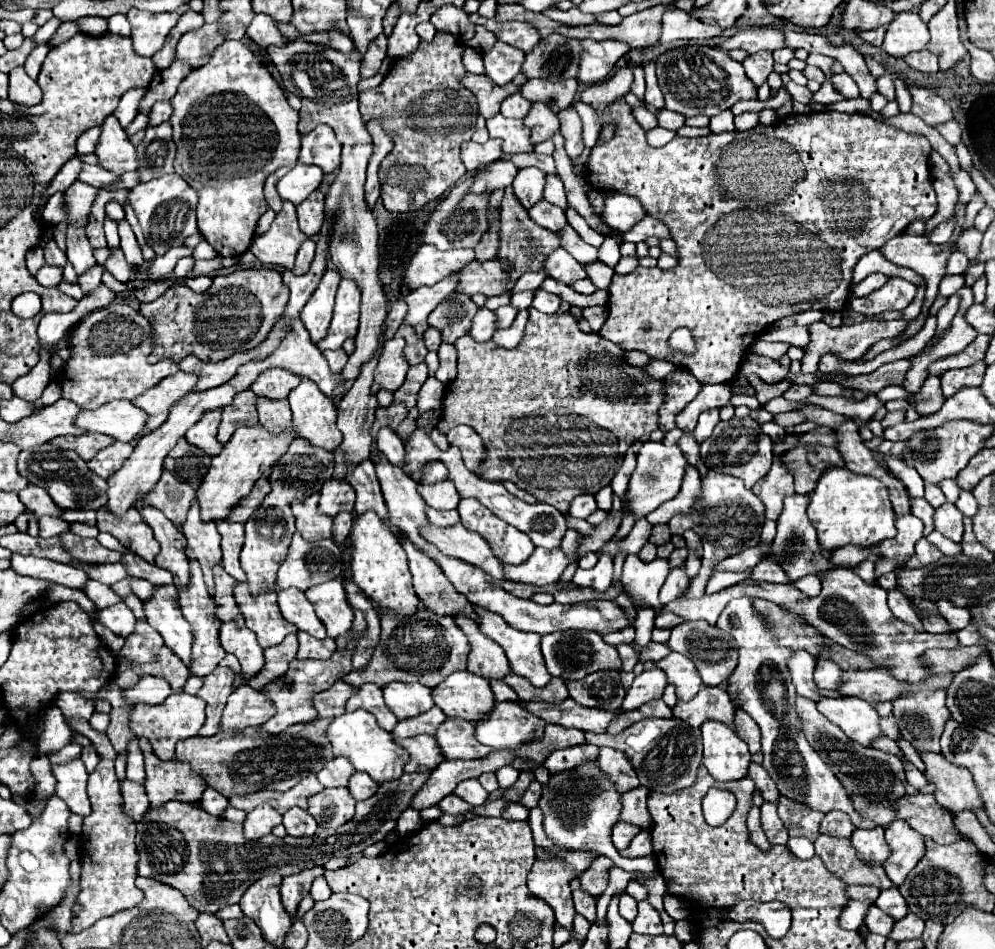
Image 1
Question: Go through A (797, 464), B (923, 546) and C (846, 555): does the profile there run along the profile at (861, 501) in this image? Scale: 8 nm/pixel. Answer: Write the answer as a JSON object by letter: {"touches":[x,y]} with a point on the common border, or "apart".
{"A":{"touches":[822,473]},"B":"apart","C":{"touches":[848,545]}}

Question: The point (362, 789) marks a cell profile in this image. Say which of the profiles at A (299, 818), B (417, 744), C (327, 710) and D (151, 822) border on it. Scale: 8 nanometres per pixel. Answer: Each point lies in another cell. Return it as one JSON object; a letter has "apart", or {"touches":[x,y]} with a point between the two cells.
{"A":"apart","B":"apart","C":"apart","D":{"touches":[371,796]}}

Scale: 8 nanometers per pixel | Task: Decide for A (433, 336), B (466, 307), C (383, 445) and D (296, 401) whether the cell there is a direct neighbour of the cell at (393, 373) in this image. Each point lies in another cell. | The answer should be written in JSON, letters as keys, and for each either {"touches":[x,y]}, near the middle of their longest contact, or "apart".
{"A":"apart","B":"apart","C":"apart","D":"apart"}

